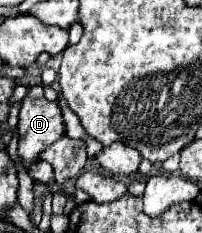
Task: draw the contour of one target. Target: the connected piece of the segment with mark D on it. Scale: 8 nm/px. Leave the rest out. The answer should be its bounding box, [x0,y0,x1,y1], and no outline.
[17,86,65,168]

